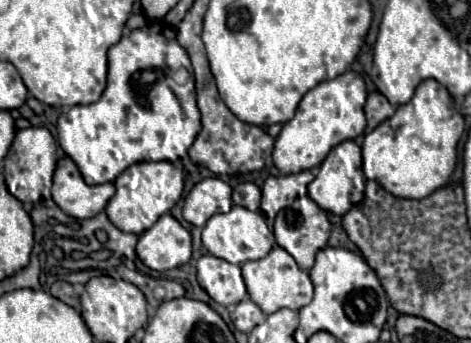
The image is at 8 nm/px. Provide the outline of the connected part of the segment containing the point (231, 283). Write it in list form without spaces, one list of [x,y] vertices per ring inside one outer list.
[[[203,255],[197,261],[199,285],[209,293],[209,297],[221,305],[235,305],[247,297],[247,289],[241,277],[241,267],[231,265],[225,259]]]

